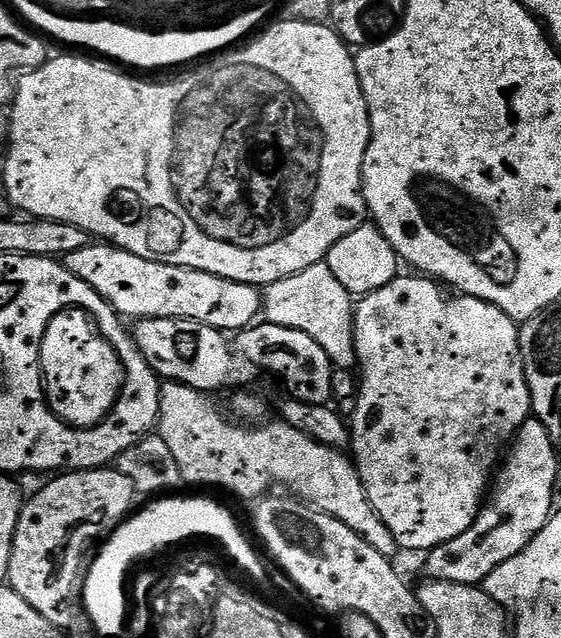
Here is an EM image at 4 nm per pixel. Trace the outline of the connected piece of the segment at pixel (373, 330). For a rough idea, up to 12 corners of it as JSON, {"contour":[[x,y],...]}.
{"contour":[[354,309],[349,447],[399,549],[460,538],[531,419],[504,310]]}

